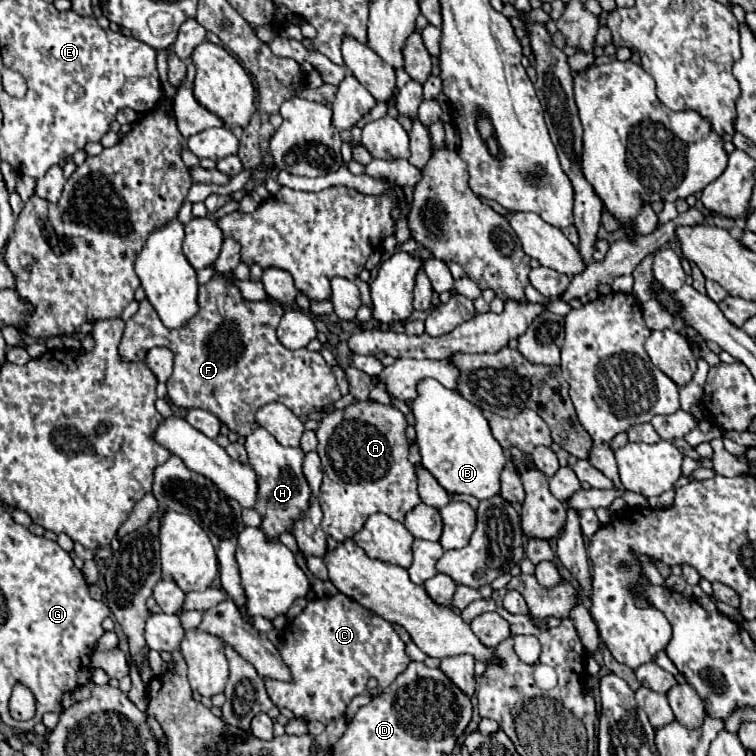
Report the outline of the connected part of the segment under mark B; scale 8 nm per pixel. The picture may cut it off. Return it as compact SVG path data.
M423 380L417 390L419 396L413 402L413 414L423 466L449 496L471 494L477 500L495 496L499 492L499 476L507 458L501 444L493 438L481 410L459 392L441 386L437 380Z

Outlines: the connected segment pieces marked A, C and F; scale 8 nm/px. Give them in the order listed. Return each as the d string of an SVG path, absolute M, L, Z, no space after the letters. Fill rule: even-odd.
M355 402L319 422L317 454L323 464L319 504L323 510L321 528L327 536L337 542L349 540L375 512L403 522L405 514L421 504L417 476L407 458L409 442L405 428L405 416L393 406L383 406L379 402Z
M345 594L311 600L283 632L283 638L285 648L281 650L281 656L289 666L293 680L265 680L267 694L275 706L289 708L307 722L317 720L329 724L331 720L337 720L355 696L377 696L411 662L405 654L405 644L393 626ZM369 678L377 680L377 688L367 688Z
M215 276L199 288L199 312L179 330L165 328L153 306L139 302L137 314L125 322L119 354L121 360L137 362L155 346L173 350L175 366L167 380L171 402L185 410L207 410L237 436L249 436L259 426L255 412L269 402L281 402L303 416L341 398L335 374L319 352L291 352L277 340L275 330L283 314L281 304L249 302L225 276ZM217 296L223 296L221 308Z

